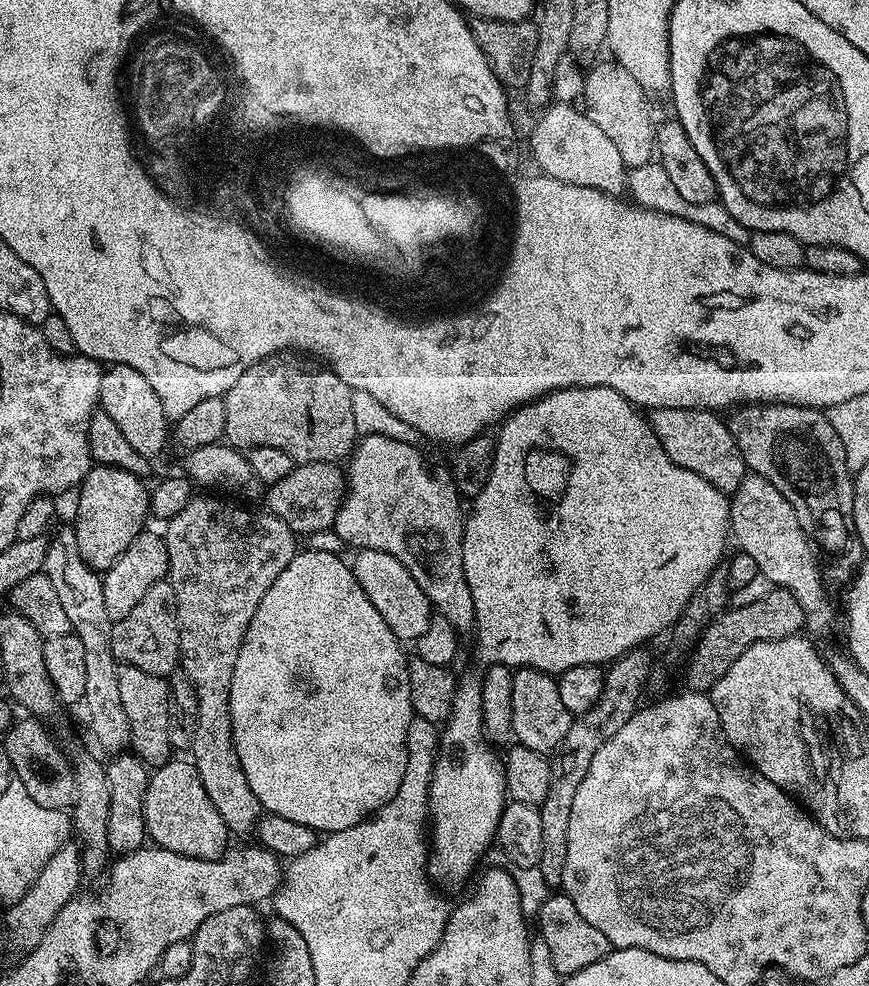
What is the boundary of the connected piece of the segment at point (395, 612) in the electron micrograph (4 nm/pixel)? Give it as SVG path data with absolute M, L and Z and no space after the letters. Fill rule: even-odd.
M362 548L355 555L356 561L351 561L350 567L356 575L358 586L362 586L362 590L366 590L366 598L374 602L374 610L386 618L386 626L390 626L401 642L415 642L422 634L426 634L426 626L430 626L434 609L426 594L422 594L422 586L414 582L410 570L406 570L398 558L382 550Z

